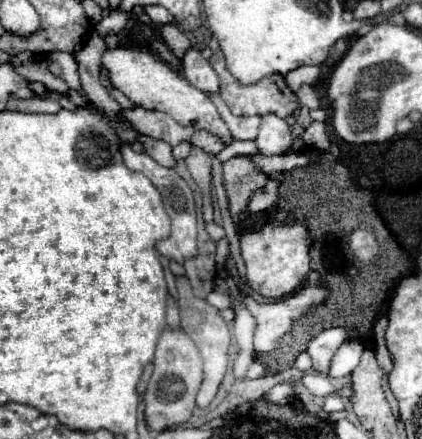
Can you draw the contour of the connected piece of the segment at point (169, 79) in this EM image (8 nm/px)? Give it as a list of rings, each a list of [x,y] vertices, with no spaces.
[[[107,49],[103,55],[103,65],[109,69],[109,79],[113,85],[123,91],[133,105],[141,105],[145,109],[155,109],[171,115],[179,125],[193,127],[193,129],[205,129],[213,135],[217,135],[225,145],[233,141],[233,135],[229,133],[225,121],[217,113],[215,105],[209,101],[209,97],[199,91],[197,87],[189,85],[177,71],[173,71],[169,65],[153,57],[149,51],[141,49]]]

